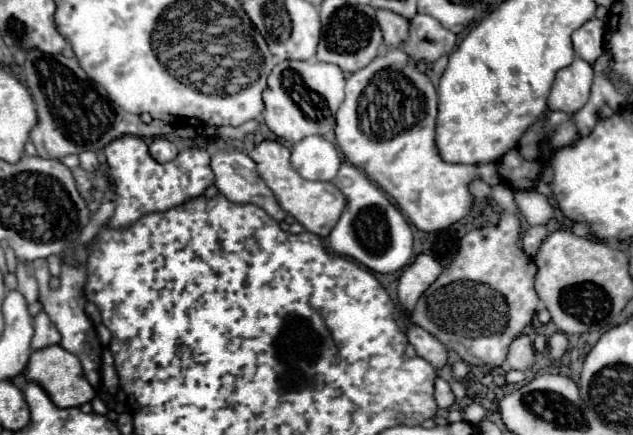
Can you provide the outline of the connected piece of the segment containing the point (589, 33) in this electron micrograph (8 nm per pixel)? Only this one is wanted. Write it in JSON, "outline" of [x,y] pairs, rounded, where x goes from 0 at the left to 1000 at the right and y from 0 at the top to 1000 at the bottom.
{"outline":[[[934,41],[915,69],[908,69],[902,83],[905,106],[908,106],[908,124],[915,133],[927,138],[930,147],[937,147],[953,120],[953,60],[956,55],[949,46]]]}

